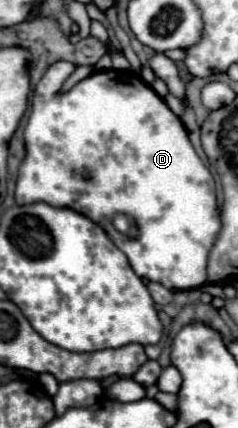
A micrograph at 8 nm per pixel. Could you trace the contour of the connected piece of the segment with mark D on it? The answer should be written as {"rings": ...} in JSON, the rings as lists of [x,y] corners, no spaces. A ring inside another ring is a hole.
{"rings":[[[57,60],[53,62],[53,66],[49,66],[49,70],[43,74],[43,78],[39,80],[35,94],[33,94],[33,112],[29,116],[29,122],[25,126],[23,138],[25,138],[25,158],[19,166],[19,180],[17,180],[17,204],[25,206],[25,204],[35,204],[35,202],[45,202],[49,206],[55,208],[71,208],[83,216],[87,216],[89,220],[93,220],[97,226],[101,226],[107,236],[113,240],[113,244],[127,256],[131,268],[135,270],[137,276],[153,280],[163,284],[169,290],[191,290],[191,288],[199,288],[207,282],[207,258],[209,252],[217,240],[217,234],[221,230],[221,218],[219,218],[219,210],[217,210],[217,198],[215,198],[215,180],[209,172],[209,168],[205,166],[205,162],[197,156],[193,144],[189,142],[187,130],[183,126],[183,122],[179,120],[177,114],[173,114],[169,110],[169,106],[163,102],[163,98],[159,98],[139,76],[135,76],[133,72],[119,72],[119,70],[105,70],[105,72],[93,72],[89,78],[81,80],[79,84],[75,84],[67,94],[59,94],[61,84],[69,78],[69,74],[73,72],[73,64],[67,60]],[[115,214],[125,214],[127,218],[133,220],[137,234],[125,236],[121,234],[115,226],[113,226],[113,218]]]}

